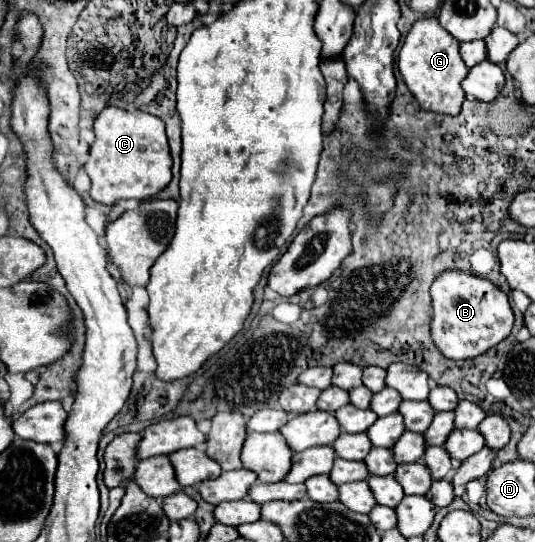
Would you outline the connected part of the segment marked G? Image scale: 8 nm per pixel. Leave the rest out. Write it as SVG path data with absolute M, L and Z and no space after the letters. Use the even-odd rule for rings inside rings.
M436 17L420 19L412 25L400 49L398 69L404 77L406 87L410 89L410 93L414 95L414 99L424 111L450 115L450 117L460 113L460 107L464 103L464 91L460 83L464 81L468 67L460 57L460 43L452 35L448 35L444 27L440 27Z

